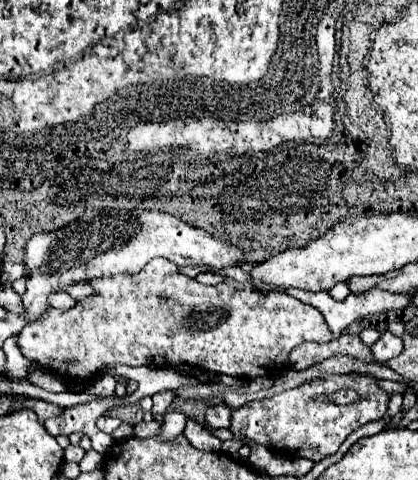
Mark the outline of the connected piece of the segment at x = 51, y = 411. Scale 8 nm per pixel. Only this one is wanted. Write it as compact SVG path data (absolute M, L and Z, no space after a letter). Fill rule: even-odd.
M26 399L22 405L18 405L16 409L32 409L36 415L38 415L38 421L40 423L44 423L46 419L50 419L50 417L56 417L56 415L60 415L60 411L62 411L62 407L58 407L58 405L54 405L54 403L46 403L46 401L38 401L38 399Z

